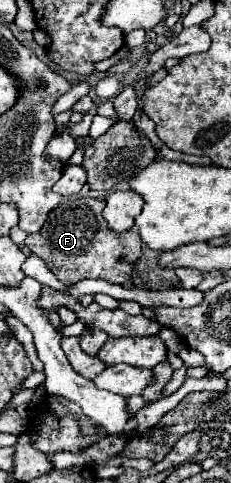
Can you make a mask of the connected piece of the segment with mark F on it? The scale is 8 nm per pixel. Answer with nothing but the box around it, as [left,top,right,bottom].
[24,197,142,283]

